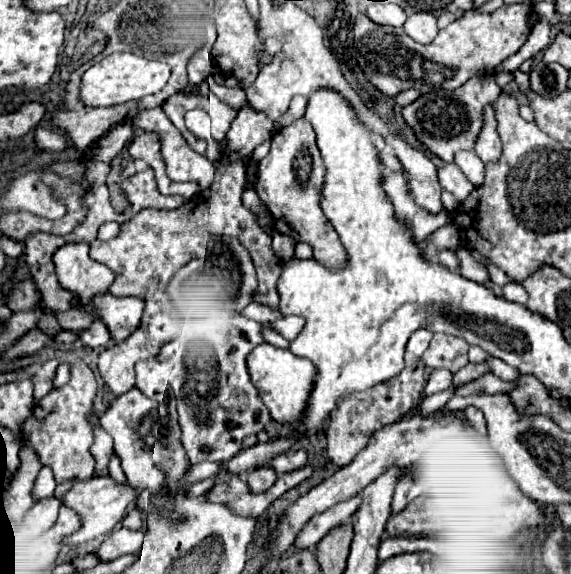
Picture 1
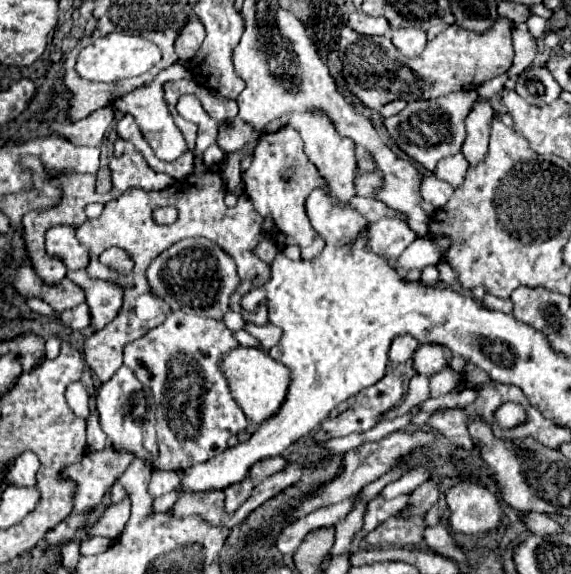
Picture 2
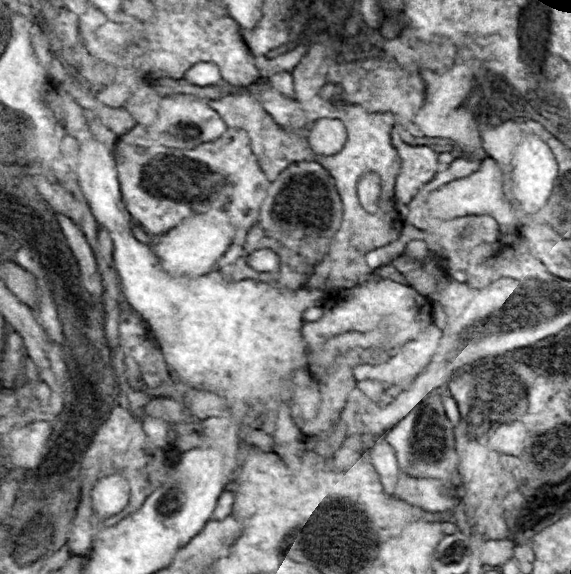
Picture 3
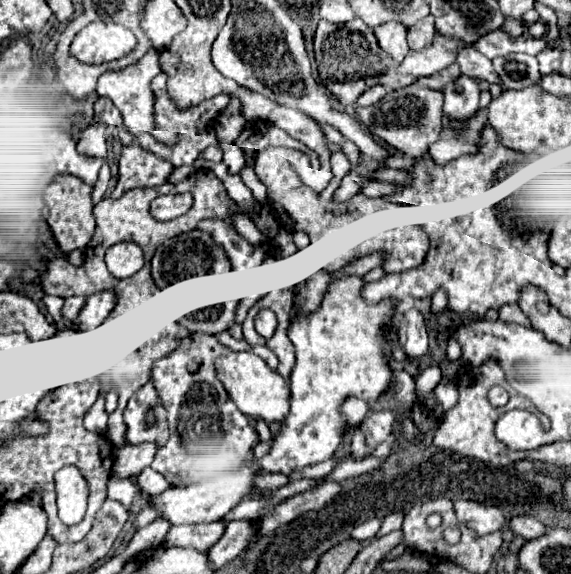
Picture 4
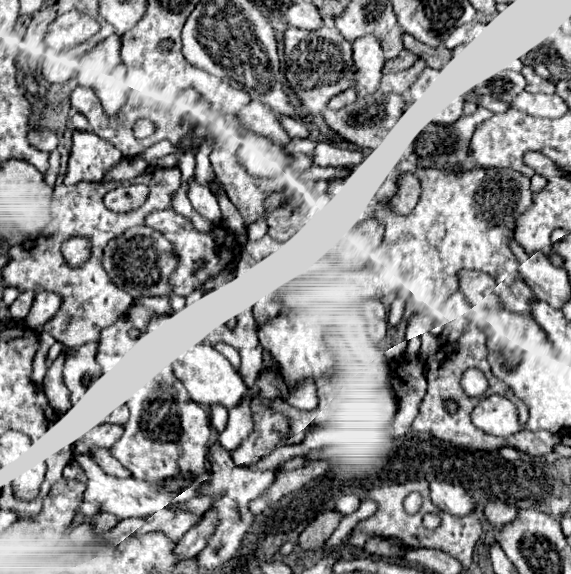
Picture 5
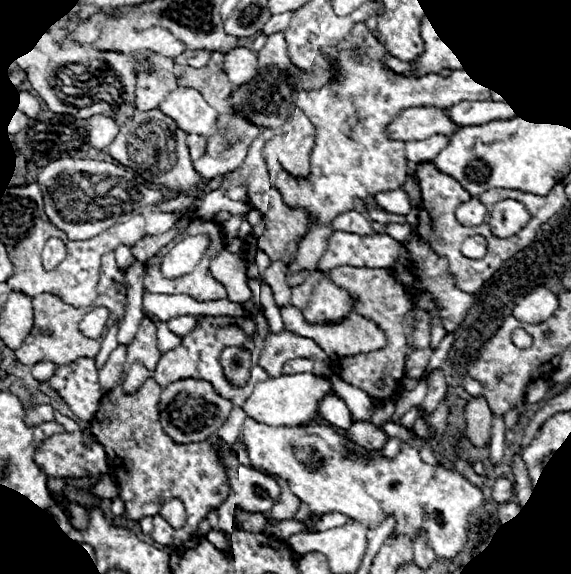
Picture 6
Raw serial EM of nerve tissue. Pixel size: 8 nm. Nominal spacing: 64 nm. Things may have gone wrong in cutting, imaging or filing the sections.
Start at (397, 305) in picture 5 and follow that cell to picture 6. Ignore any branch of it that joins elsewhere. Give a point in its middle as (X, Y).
(382, 216)

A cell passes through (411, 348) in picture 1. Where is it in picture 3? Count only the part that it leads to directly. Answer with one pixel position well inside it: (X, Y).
(205, 404)

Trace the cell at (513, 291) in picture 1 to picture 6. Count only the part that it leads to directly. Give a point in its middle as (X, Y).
(428, 150)

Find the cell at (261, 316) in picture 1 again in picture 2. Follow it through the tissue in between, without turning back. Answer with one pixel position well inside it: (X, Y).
(234, 321)

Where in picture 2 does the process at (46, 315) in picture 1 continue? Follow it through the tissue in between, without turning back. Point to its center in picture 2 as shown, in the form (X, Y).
(39, 307)

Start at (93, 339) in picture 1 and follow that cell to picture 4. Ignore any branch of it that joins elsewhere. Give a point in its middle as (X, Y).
(73, 306)

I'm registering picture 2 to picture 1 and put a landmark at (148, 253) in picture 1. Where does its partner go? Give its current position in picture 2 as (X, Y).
(136, 234)

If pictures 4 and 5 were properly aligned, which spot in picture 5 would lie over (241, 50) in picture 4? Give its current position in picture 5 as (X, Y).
(209, 40)

